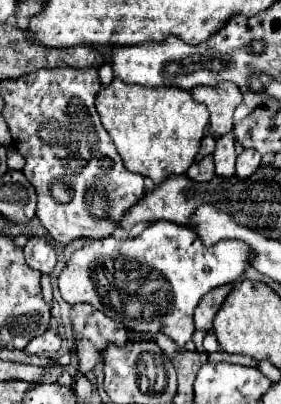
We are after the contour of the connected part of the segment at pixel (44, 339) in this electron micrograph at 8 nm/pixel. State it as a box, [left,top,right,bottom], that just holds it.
[26,331,62,355]

